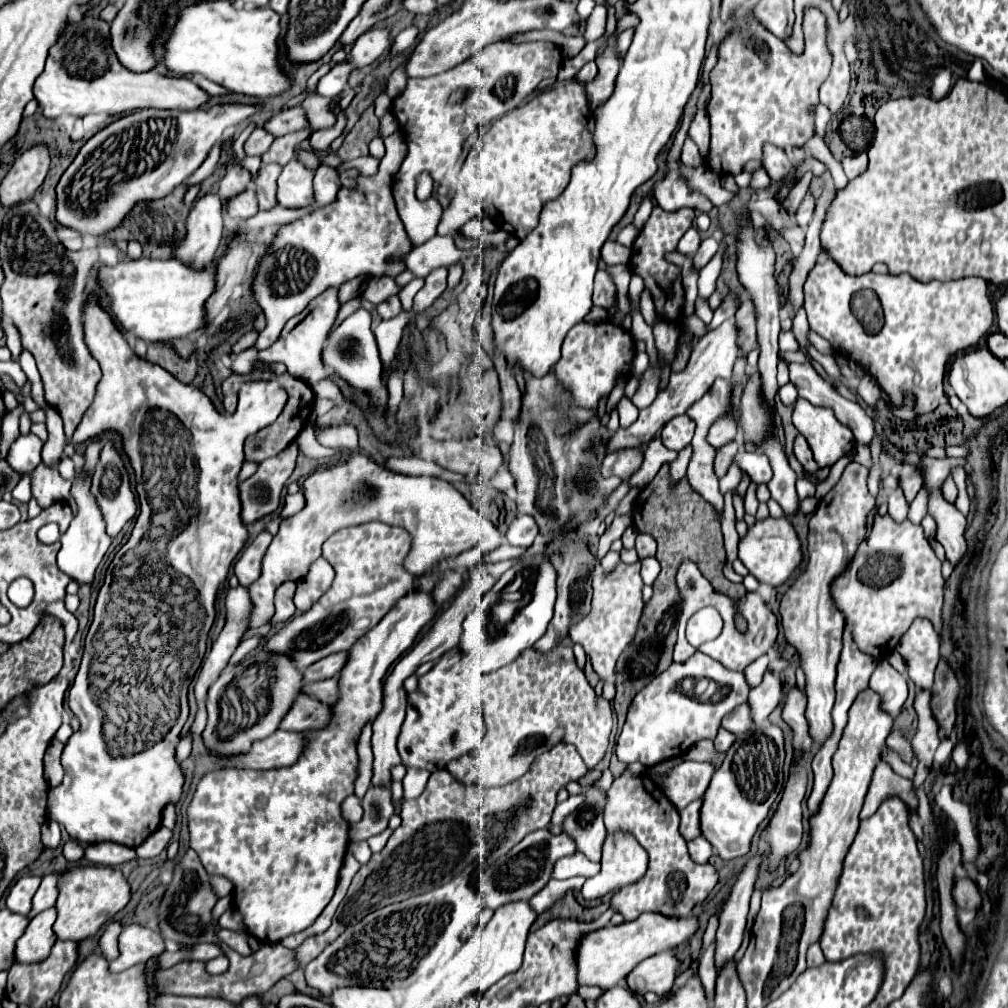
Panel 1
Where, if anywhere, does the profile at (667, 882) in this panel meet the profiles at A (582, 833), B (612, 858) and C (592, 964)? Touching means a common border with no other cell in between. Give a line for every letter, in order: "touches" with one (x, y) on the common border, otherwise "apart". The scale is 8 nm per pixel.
A: touches (602, 812)
B: touches (641, 846)
C: touches (659, 914)

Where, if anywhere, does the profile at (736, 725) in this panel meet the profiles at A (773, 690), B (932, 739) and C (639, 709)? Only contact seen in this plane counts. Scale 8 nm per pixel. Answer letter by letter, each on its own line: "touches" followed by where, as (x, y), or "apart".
A: touches (749, 713)
B: apart
C: touches (730, 712)

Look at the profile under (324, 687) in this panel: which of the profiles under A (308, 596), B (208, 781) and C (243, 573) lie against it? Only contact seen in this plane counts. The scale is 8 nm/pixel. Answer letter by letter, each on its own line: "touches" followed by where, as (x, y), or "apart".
A: apart
B: touches (338, 691)
C: apart

